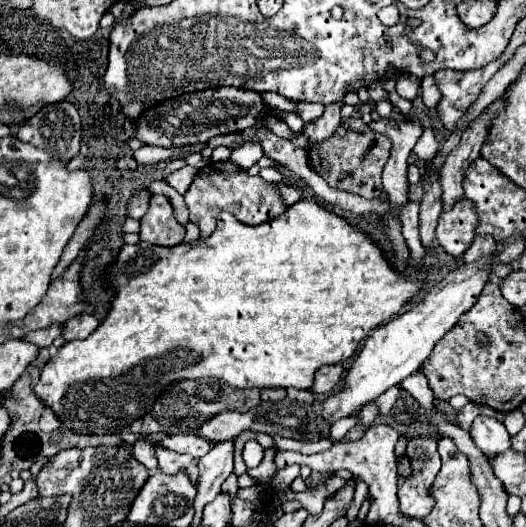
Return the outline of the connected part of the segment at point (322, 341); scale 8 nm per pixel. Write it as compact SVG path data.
M298 200L292 204L282 216L268 220L260 226L248 226L238 222L230 212L222 212L218 216L216 232L206 240L194 240L188 244L178 244L174 248L164 246L152 246L152 244L126 244L120 250L118 260L110 268L110 284L116 290L112 308L106 316L106 320L86 338L86 340L72 340L64 344L58 354L44 366L38 384L34 386L34 392L38 398L48 404L62 426L66 426L72 432L78 434L114 434L122 426L130 426L136 420L140 420L144 414L150 412L154 400L158 398L158 392L182 378L218 378L228 382L236 388L298 388L298 390L310 390L314 384L314 374L320 366L326 364L338 364L346 362L350 356L354 356L358 344L368 336L370 330L380 326L384 320L388 320L392 314L398 314L400 308L410 302L420 290L422 282L426 280L426 274L420 276L404 276L394 270L390 260L384 256L384 250L364 232L348 224L342 216L322 208L314 200Z

